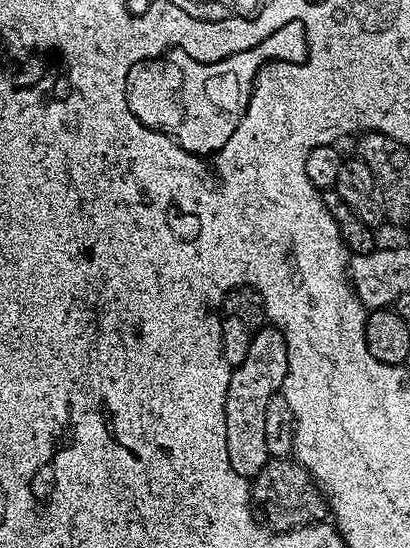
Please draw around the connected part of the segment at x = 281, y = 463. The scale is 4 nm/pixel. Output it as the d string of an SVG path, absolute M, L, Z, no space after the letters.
M271 458L264 466L264 470L260 470L260 474L252 477L250 498L257 515L276 532L291 532L294 528L320 524L330 516L330 506L326 503L322 491L318 489L317 482L310 477L310 471L293 458Z

